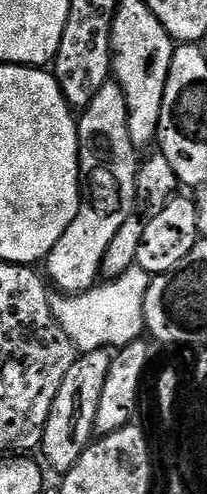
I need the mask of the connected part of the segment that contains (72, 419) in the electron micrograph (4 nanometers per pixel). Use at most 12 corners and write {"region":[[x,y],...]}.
{"region":[[78,354],[60,382],[41,453],[59,475],[92,442],[110,362]]}

